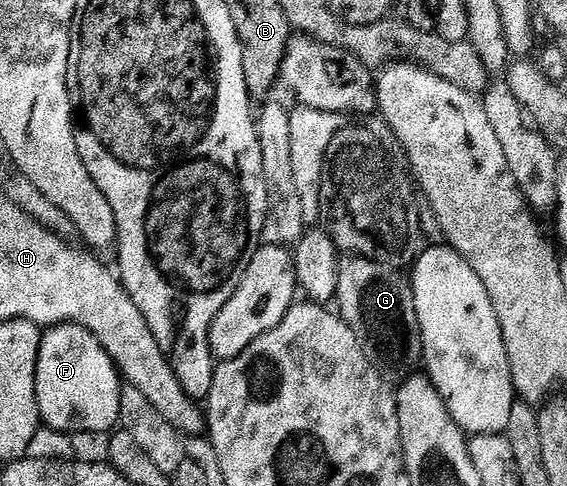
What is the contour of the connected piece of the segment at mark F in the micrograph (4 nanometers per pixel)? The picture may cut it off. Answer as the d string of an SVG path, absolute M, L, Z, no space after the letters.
M63 324L43 333L36 364L36 400L38 417L47 427L71 436L113 431L119 425L123 385L106 349L83 326Z

